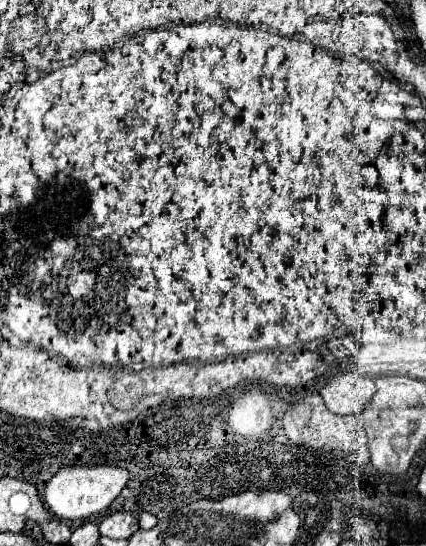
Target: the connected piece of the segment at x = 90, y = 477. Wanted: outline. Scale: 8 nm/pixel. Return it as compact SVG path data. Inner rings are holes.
M97 464L97 466L63 466L49 480L45 488L45 504L51 514L59 520L85 520L95 514L103 514L109 504L121 494L127 486L131 474L125 468Z

